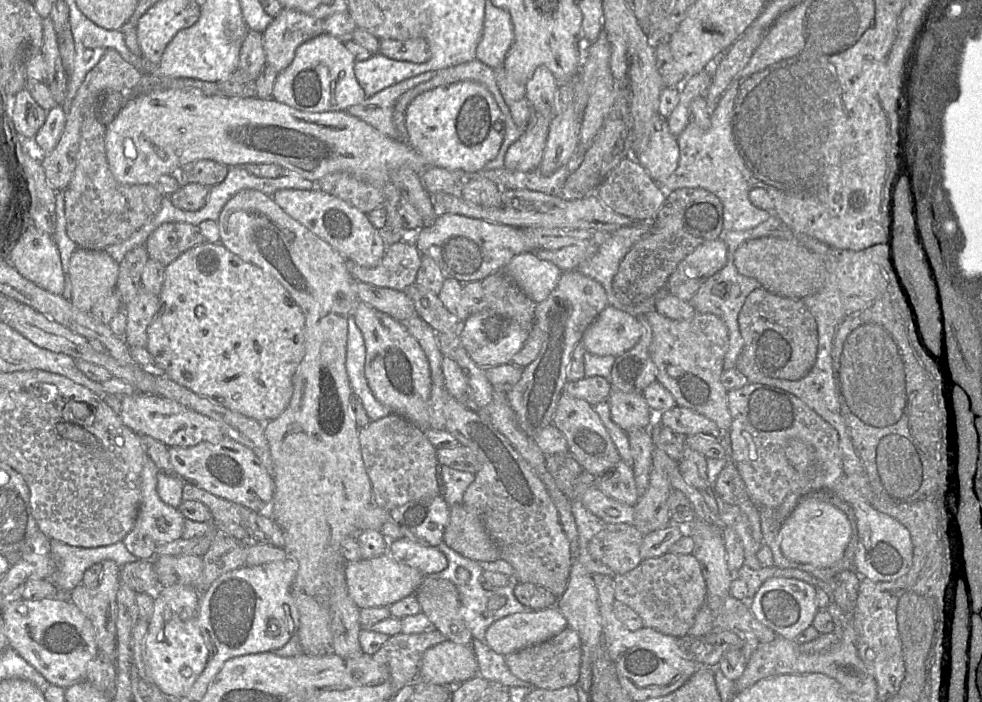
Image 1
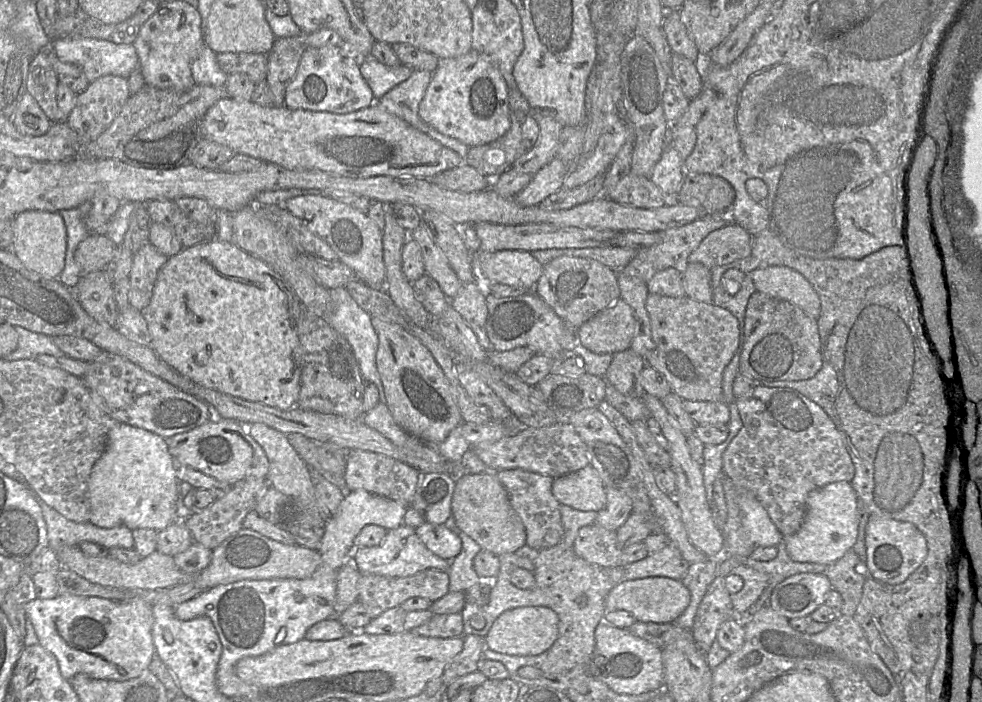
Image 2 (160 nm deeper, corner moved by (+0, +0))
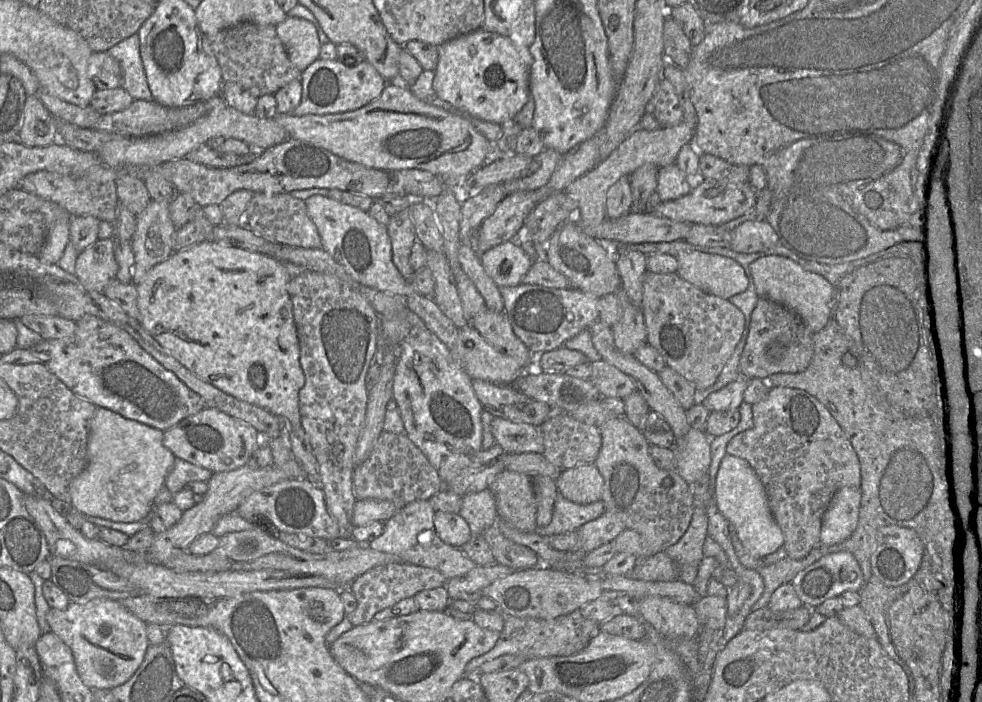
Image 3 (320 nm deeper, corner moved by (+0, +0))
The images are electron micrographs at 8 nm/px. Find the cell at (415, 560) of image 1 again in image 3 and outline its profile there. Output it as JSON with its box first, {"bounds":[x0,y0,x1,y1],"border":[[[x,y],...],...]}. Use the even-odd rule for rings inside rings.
{"bounds":[433,512,471,548],"border":[[[435,512],[433,523],[439,538],[450,546],[461,548],[471,537],[467,521],[458,513]]]}

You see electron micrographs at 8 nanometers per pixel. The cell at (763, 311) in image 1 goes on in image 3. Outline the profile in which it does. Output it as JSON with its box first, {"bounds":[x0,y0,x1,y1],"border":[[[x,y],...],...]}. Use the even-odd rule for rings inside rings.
{"bounds":[740,297,814,378],"border":[[[759,297],[751,314],[750,328],[740,357],[740,375],[766,378],[775,373],[804,371],[814,355],[813,334],[798,314],[770,299]]]}

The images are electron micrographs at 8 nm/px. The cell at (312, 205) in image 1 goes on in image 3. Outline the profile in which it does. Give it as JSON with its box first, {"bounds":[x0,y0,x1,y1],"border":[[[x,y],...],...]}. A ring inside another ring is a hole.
{"bounds":[305,195,434,299],"border":[[[313,195],[305,200],[308,216],[315,224],[322,242],[322,248],[359,284],[376,290],[400,296],[403,299],[417,293],[433,298],[434,279],[429,268],[424,267],[413,273],[410,280],[405,279],[392,261],[391,240],[385,226],[379,224],[367,212],[343,204],[327,196]]]}

